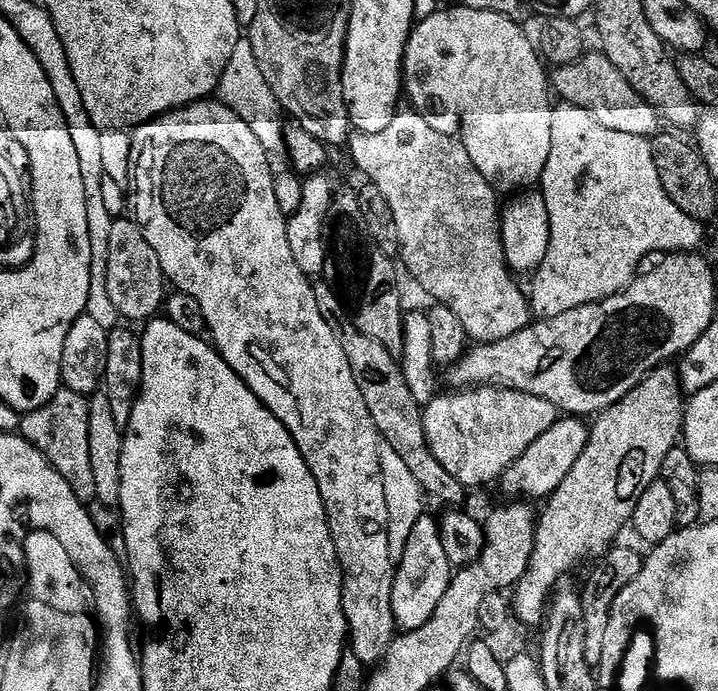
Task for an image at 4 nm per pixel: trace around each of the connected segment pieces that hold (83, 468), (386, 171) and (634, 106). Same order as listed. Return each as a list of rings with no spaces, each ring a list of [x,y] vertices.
[[[61,387],[60,391],[46,402],[46,406],[38,406],[38,410],[25,412],[20,418],[19,435],[24,437],[39,450],[44,457],[70,482],[70,490],[86,506],[98,496],[94,486],[94,469],[90,463],[90,406],[89,397],[78,394],[74,390]]]
[[[411,110],[397,111],[396,116],[390,122],[390,126],[386,126],[386,130],[381,130],[378,134],[365,134],[365,132],[356,132],[351,137],[350,149],[352,148],[352,160],[365,172],[367,179],[374,186],[378,186],[378,190],[382,190],[382,198],[386,198],[386,202],[390,202],[390,210],[394,210],[394,222],[398,222],[398,238],[400,239],[400,255],[399,259],[404,260],[404,264],[408,267],[408,272],[433,296],[437,301],[437,305],[443,306],[452,312],[458,318],[458,322],[462,322],[464,333],[468,336],[469,341],[476,344],[493,344],[502,338],[510,338],[510,334],[518,334],[518,330],[528,327],[530,323],[530,300],[522,289],[516,285],[517,277],[509,268],[504,251],[502,250],[502,241],[500,241],[500,220],[501,205],[496,205],[498,199],[497,193],[492,185],[486,182],[486,178],[482,178],[482,174],[478,174],[478,170],[474,166],[474,162],[470,162],[470,154],[466,154],[466,150],[462,147],[459,140],[446,134],[438,134],[438,130],[434,130],[434,126],[430,126],[430,122],[426,122],[426,118],[422,118],[418,113]]]
[[[589,51],[572,64],[562,64],[551,71],[550,86],[555,95],[563,103],[573,104],[589,112],[598,122],[602,122],[602,126],[606,126],[606,130],[618,130],[618,134],[655,137],[662,128],[660,113],[635,92],[626,78],[622,78],[614,62],[610,62],[603,51],[595,51]]]

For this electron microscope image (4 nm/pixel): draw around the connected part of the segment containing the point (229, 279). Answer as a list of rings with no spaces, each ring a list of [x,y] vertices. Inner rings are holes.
[[[197,102],[195,104],[188,104],[185,108],[177,108],[174,112],[167,112],[165,116],[158,117],[157,120],[152,120],[148,124],[141,124],[139,128],[131,133],[132,138],[132,153],[128,159],[130,165],[130,212],[134,217],[136,225],[142,230],[142,238],[146,238],[146,242],[150,242],[150,247],[154,249],[154,254],[158,254],[158,262],[162,262],[162,270],[164,271],[167,283],[173,289],[184,292],[190,295],[198,302],[202,308],[205,322],[207,324],[207,331],[212,332],[210,335],[211,343],[214,345],[217,352],[223,356],[224,360],[236,373],[246,382],[246,386],[256,395],[266,407],[270,410],[270,414],[274,414],[274,418],[278,418],[278,422],[282,422],[282,426],[286,426],[286,430],[290,434],[290,438],[294,438],[294,442],[298,446],[298,450],[302,454],[302,458],[306,458],[306,466],[310,466],[310,474],[314,474],[314,482],[318,482],[318,490],[322,494],[322,502],[324,503],[324,513],[328,519],[330,526],[330,534],[334,538],[334,550],[340,559],[340,573],[344,576],[344,589],[342,590],[342,602],[344,603],[344,617],[348,623],[348,640],[350,641],[350,650],[354,654],[358,654],[358,658],[365,666],[376,666],[383,661],[385,654],[388,652],[389,646],[398,635],[398,629],[394,622],[394,606],[392,605],[392,591],[394,590],[394,582],[396,581],[394,575],[394,566],[390,562],[390,538],[388,537],[388,511],[386,510],[386,490],[382,490],[382,466],[380,465],[380,446],[381,438],[380,432],[374,426],[374,418],[370,418],[370,410],[366,410],[366,402],[362,402],[362,390],[358,390],[358,382],[354,378],[354,374],[350,370],[350,362],[346,362],[346,350],[342,350],[340,339],[332,333],[332,327],[326,322],[326,318],[322,314],[322,310],[318,310],[318,298],[314,298],[314,290],[312,289],[313,281],[302,270],[298,270],[298,262],[294,262],[294,253],[290,251],[290,238],[288,237],[288,221],[282,214],[282,210],[278,210],[278,202],[274,195],[274,172],[273,169],[268,169],[268,160],[270,154],[262,146],[262,142],[258,142],[258,137],[254,135],[252,125],[247,120],[226,107],[226,105],[213,102]]]

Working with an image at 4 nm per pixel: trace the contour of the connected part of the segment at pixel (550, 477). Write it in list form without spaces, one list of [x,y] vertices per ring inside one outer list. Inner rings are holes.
[[[560,418],[538,442],[530,442],[530,450],[522,454],[509,468],[503,472],[498,481],[498,488],[508,495],[508,498],[527,498],[529,501],[543,501],[554,494],[558,486],[562,486],[562,481],[570,470],[574,470],[574,462],[582,458],[582,450],[586,450],[586,442],[590,428],[583,419],[580,418]]]

